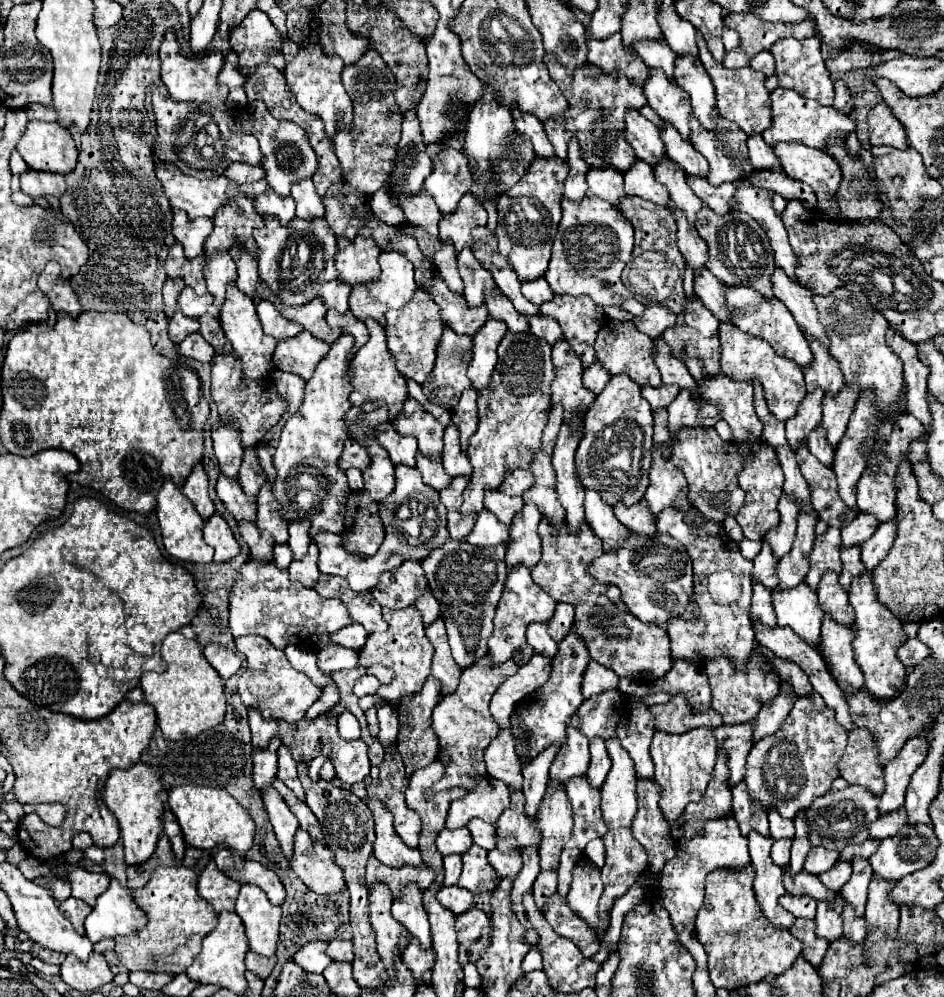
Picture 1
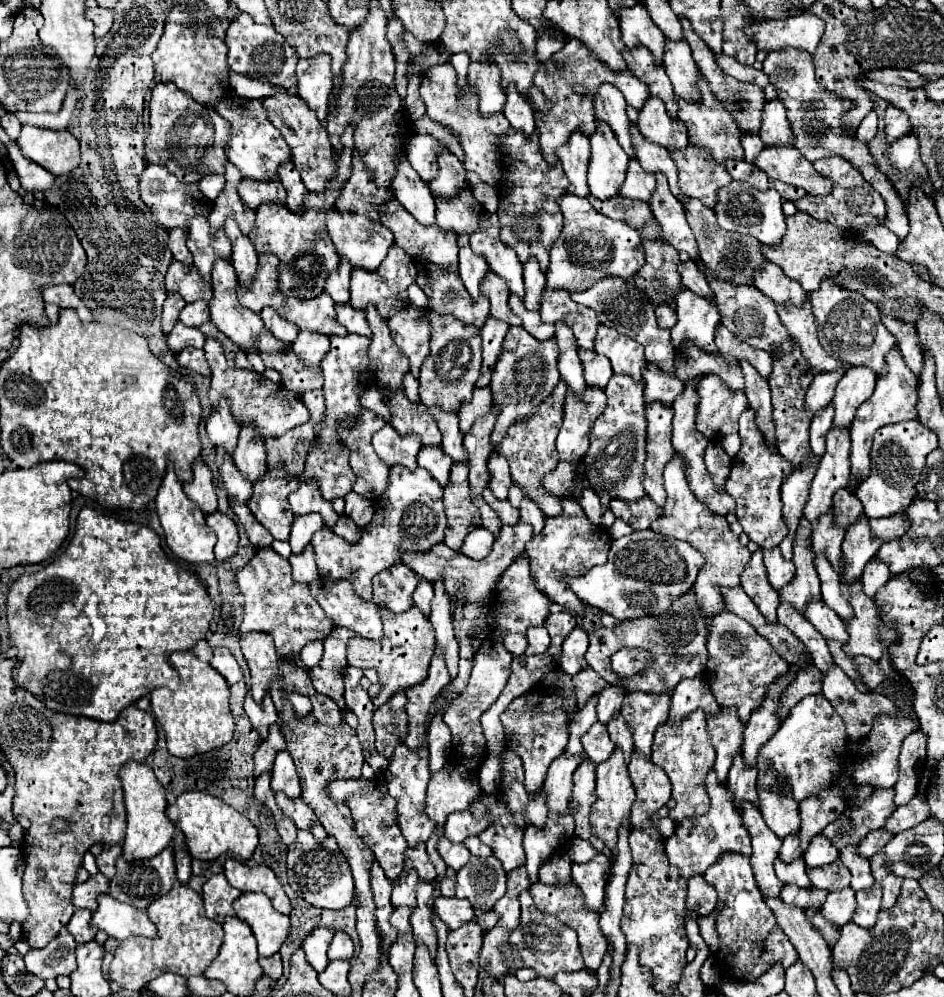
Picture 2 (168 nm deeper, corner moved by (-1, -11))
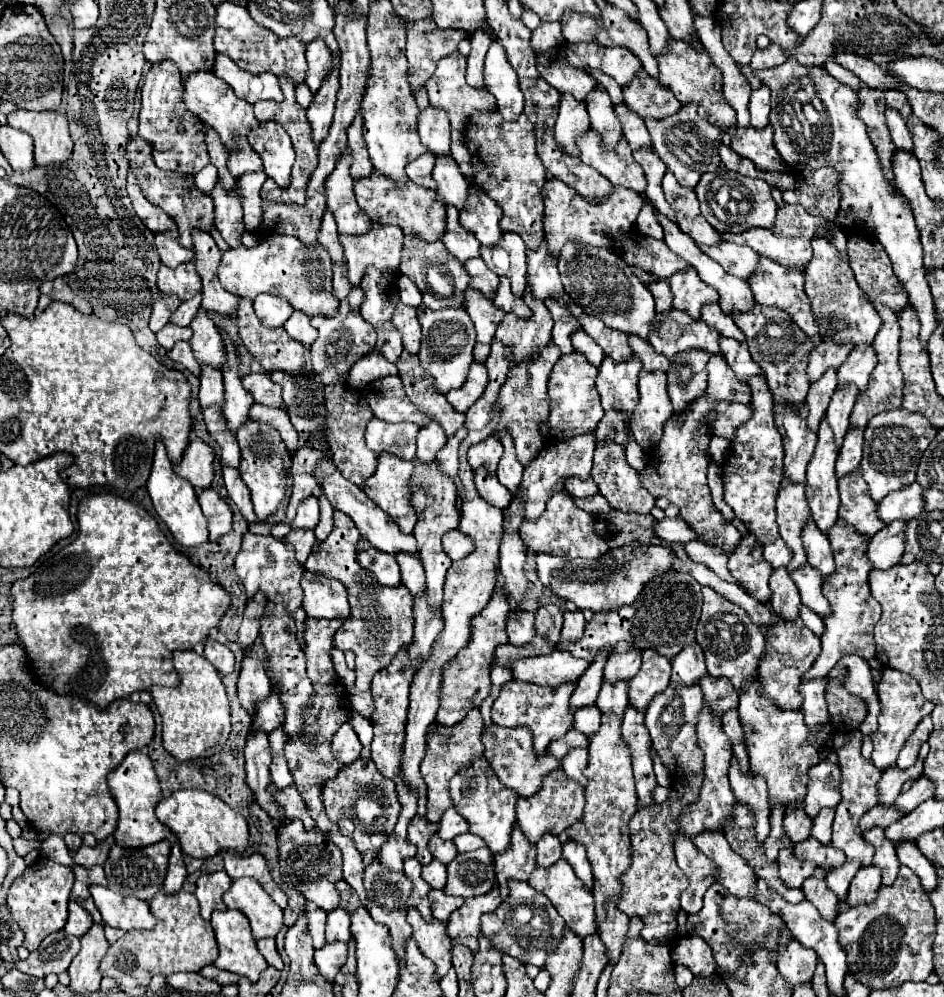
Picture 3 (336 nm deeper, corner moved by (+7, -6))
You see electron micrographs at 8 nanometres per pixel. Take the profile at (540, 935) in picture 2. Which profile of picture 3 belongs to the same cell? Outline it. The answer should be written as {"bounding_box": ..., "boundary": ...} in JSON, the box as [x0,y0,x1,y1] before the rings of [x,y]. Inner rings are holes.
{"bounding_box":[482,880,564,968],"boundary":[[[510,880],[508,882],[510,896],[506,902],[502,902],[494,912],[482,916],[482,934],[484,938],[502,954],[508,954],[522,964],[534,964],[538,968],[544,968],[546,958],[550,952],[554,952],[562,940],[564,932],[564,920],[554,910],[552,902],[538,894],[530,884]]]}

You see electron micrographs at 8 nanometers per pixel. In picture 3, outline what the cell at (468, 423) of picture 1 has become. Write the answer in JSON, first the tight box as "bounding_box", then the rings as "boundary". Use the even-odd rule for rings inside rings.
{"bounding_box":[446,362,488,412],"boundary":[[[474,362],[474,364],[470,366],[470,374],[468,374],[464,386],[458,388],[458,390],[450,390],[450,394],[446,394],[446,398],[448,398],[448,402],[454,406],[454,410],[466,412],[468,406],[474,404],[474,402],[482,396],[484,388],[486,388],[486,382],[488,382],[488,372],[486,372],[486,368],[484,368],[484,366],[478,366],[478,364]]]}

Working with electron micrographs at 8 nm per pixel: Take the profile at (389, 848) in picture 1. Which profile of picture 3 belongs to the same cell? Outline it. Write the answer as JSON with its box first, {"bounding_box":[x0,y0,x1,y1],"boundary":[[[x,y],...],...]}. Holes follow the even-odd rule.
{"bounding_box":[322,758,400,866],"boundary":[[[358,758],[354,762],[354,766],[346,766],[346,770],[340,770],[336,778],[332,778],[324,784],[322,802],[324,802],[328,818],[334,824],[338,824],[342,834],[346,834],[348,838],[354,840],[356,848],[360,850],[360,854],[364,858],[364,866],[370,866],[376,860],[382,844],[394,832],[394,826],[398,822],[400,802],[398,802],[398,796],[396,796],[394,780],[378,774],[374,762]],[[376,806],[380,806],[378,814],[374,810]],[[366,808],[370,808],[370,810],[366,810]],[[360,814],[372,814],[374,818],[370,820],[368,816],[360,816]]]}

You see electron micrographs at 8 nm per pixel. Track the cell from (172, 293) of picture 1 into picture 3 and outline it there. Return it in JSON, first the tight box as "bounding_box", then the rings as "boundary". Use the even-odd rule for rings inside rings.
{"bounding_box":[150,294,180,332],"boundary":[[[162,294],[156,304],[152,306],[152,316],[150,316],[150,330],[158,332],[160,328],[164,328],[170,322],[172,312],[178,308],[180,298],[174,294]]]}

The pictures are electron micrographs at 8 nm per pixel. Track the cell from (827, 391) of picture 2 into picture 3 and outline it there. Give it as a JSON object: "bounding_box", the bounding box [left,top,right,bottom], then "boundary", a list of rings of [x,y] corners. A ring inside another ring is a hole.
{"bounding_box":[808,342,850,382],"boundary":[[[824,342],[820,346],[816,346],[810,352],[810,362],[808,362],[808,378],[810,382],[816,382],[822,378],[822,374],[830,368],[838,370],[838,366],[842,366],[842,362],[848,358],[850,354],[850,346],[826,346]]]}

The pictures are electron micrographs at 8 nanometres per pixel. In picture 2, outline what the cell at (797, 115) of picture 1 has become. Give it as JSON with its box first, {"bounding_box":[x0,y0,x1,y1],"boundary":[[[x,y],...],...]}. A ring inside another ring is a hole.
{"bounding_box":[760,99,794,145],"boundary":[[[780,99],[766,101],[766,107],[762,109],[762,127],[760,127],[760,139],[764,145],[794,145],[794,135],[790,131],[788,119],[786,119],[786,109]]]}

